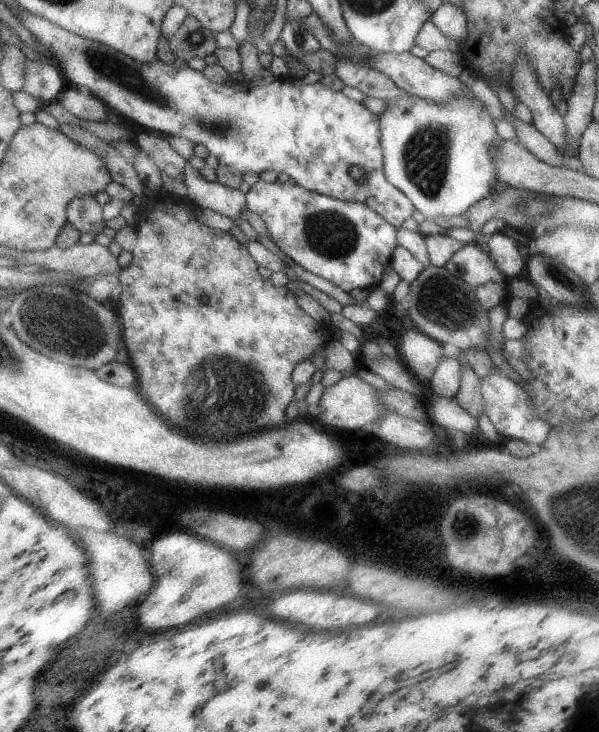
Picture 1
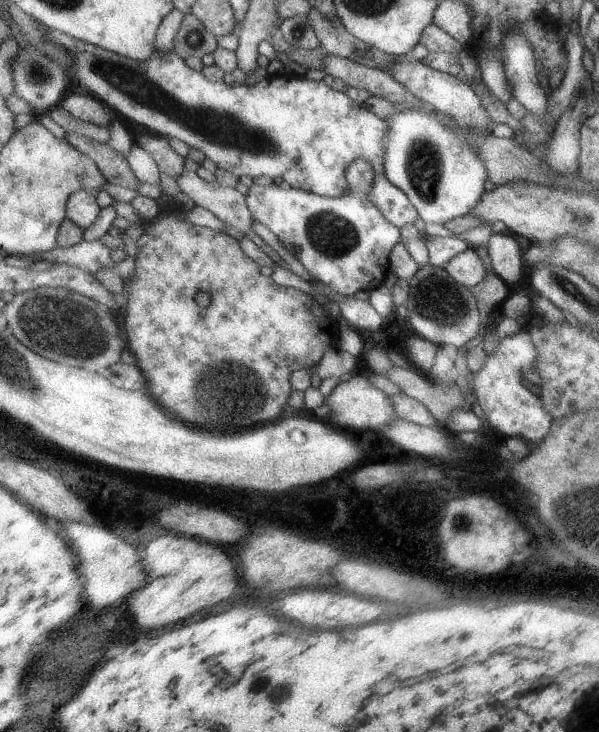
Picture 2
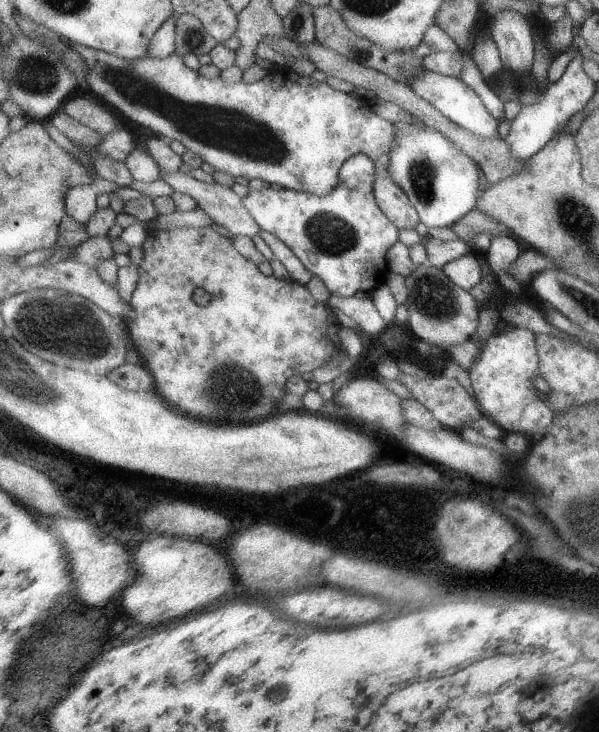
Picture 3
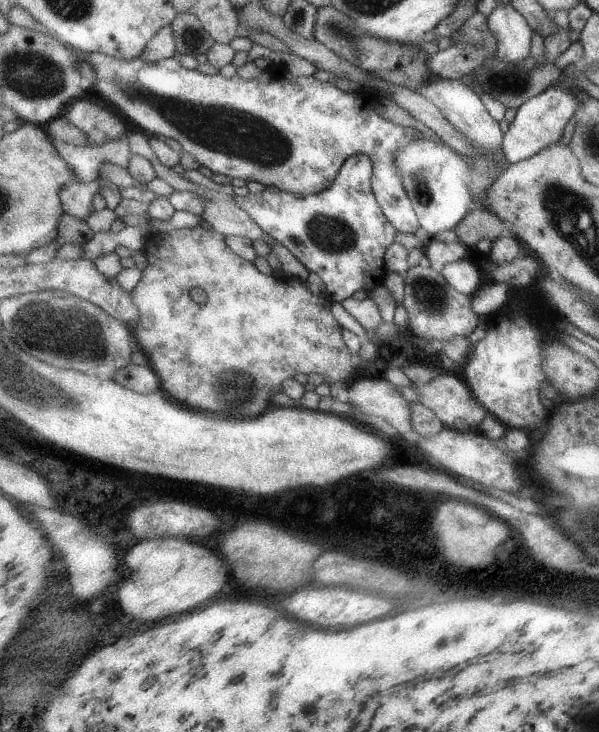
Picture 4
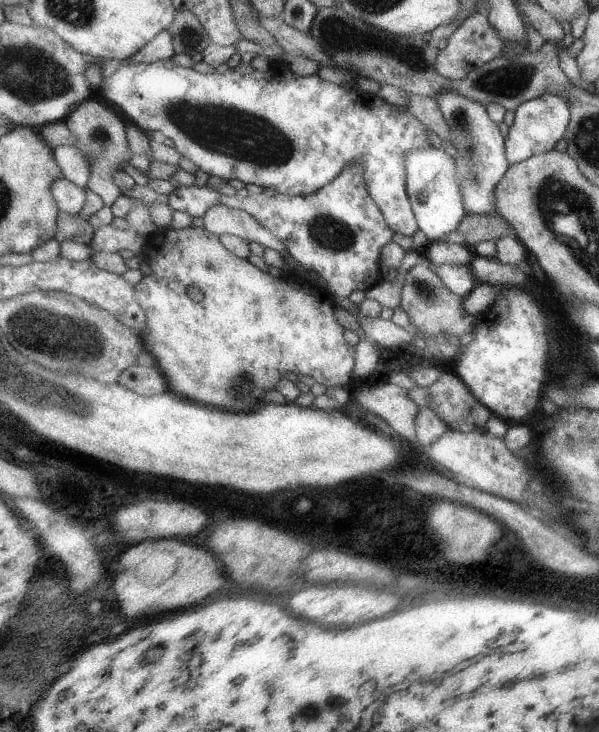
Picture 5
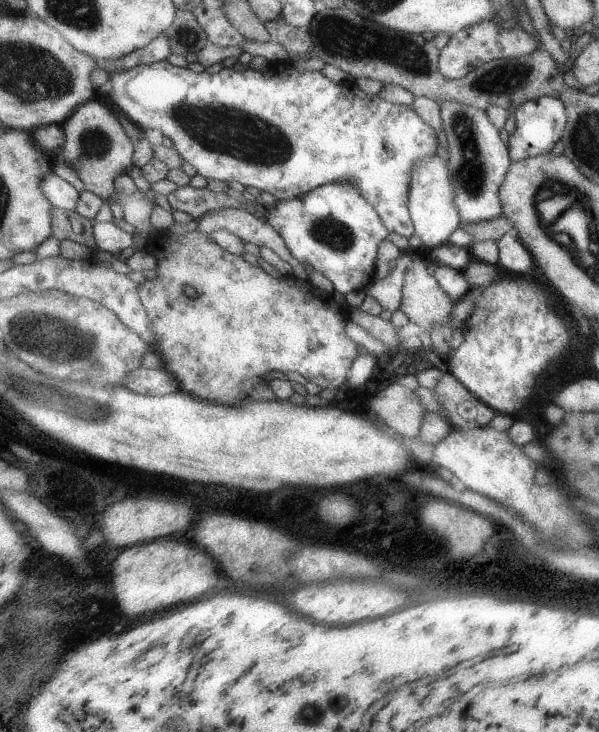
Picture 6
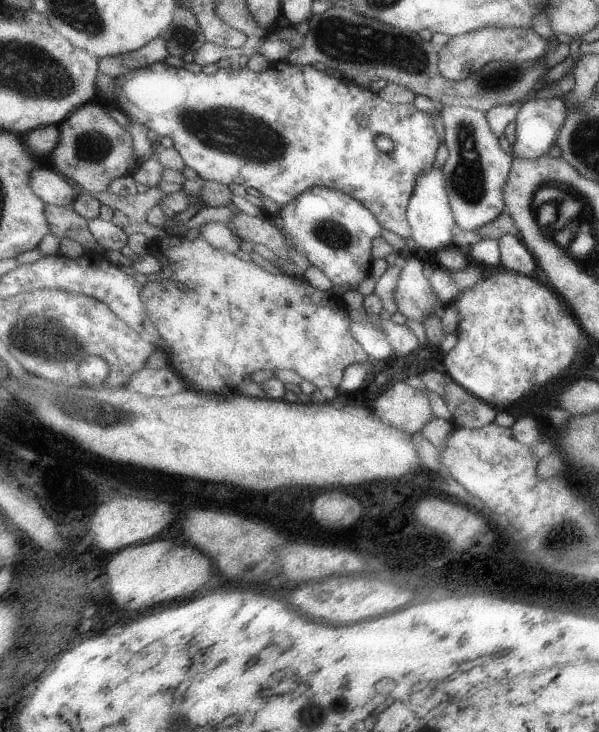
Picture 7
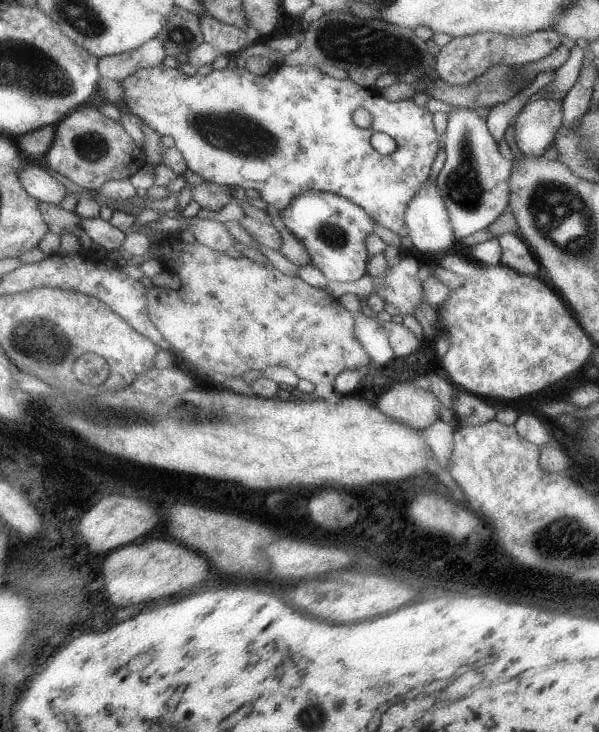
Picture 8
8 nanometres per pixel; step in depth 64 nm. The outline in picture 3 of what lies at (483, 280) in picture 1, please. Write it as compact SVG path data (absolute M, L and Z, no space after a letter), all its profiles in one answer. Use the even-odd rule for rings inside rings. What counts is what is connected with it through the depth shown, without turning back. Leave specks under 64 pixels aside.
M472 252L465 253L456 260L448 262L441 269L456 286L467 291L476 286L482 278L478 256Z

